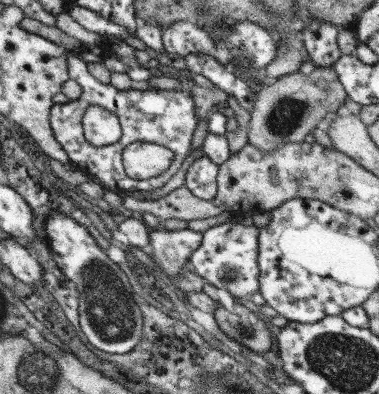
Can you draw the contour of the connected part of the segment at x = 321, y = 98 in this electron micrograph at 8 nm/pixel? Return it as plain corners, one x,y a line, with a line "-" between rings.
331,66
279,77
274,84
258,89
254,108
250,110
248,143
264,154
287,142
302,142
326,118
326,114
342,110
347,97
343,84

